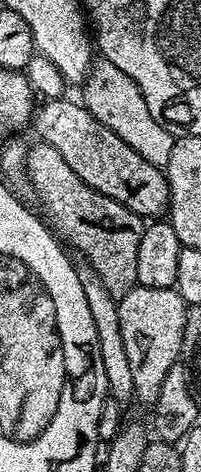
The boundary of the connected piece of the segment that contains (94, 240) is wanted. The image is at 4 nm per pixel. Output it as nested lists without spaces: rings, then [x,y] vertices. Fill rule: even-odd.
[[[36,142],[36,145],[33,143],[29,147],[24,171],[27,183],[32,183],[45,210],[52,215],[51,223],[55,231],[84,255],[81,256],[83,263],[95,270],[98,278],[102,278],[106,290],[119,298],[137,287],[138,242],[142,242],[146,227],[142,217],[114,198],[86,186],[86,182],[82,182],[82,178],[78,178],[78,174],[70,170],[62,154],[58,154],[58,150],[54,150],[54,146],[49,144]]]

